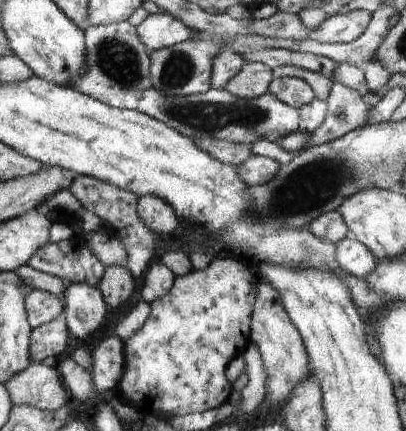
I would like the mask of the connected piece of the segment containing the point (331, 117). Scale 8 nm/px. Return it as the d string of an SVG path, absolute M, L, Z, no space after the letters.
M347 86L331 91L327 100L324 124L314 133L313 141L304 149L342 138L367 123L370 107L361 99L361 92Z

